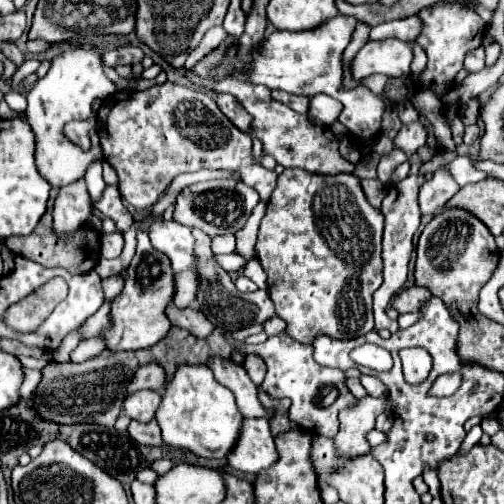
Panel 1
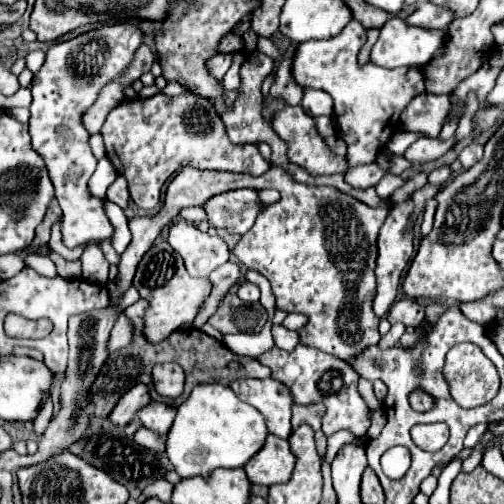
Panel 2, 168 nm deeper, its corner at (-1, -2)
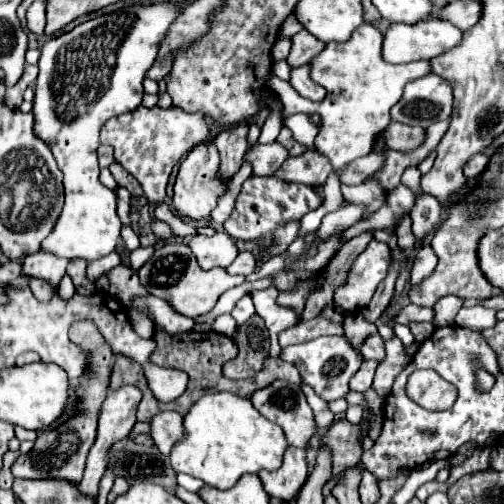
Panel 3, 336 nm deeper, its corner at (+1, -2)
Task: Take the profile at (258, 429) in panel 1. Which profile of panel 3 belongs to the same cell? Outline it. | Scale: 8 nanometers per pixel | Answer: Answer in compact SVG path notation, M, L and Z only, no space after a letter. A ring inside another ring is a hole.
M289 448L285 452L285 460L283 466L275 472L259 472L259 478L265 486L265 490L273 496L273 498L281 498L287 502L293 502L303 484L307 482L307 462L305 462L305 448Z

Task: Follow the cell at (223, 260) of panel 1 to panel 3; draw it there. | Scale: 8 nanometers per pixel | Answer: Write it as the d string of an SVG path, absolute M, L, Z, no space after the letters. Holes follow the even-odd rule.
M215 232L213 236L197 234L187 244L191 246L191 250L203 270L209 270L215 266L227 268L239 254L233 238L225 232Z

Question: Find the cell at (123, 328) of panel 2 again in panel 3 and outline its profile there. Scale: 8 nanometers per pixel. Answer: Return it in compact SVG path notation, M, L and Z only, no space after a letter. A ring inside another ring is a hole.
M129 310L129 318L131 318L131 324L133 324L133 330L143 336L143 338L151 338L153 336L153 322L143 316L139 310Z

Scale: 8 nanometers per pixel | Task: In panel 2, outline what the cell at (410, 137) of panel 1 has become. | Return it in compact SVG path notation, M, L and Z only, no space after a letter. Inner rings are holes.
M419 94L417 98L411 100L411 106L407 106L401 114L401 126L405 132L415 132L415 134L421 134L421 136L427 136L427 138L439 138L439 132L441 132L441 126L443 126L443 120L447 116L447 110L449 110L449 96L445 94Z

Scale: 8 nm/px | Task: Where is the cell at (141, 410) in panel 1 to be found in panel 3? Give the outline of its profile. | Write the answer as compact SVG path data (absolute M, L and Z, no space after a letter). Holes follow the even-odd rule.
M163 412L151 420L153 442L163 456L169 456L169 450L185 438L183 416L177 412Z

